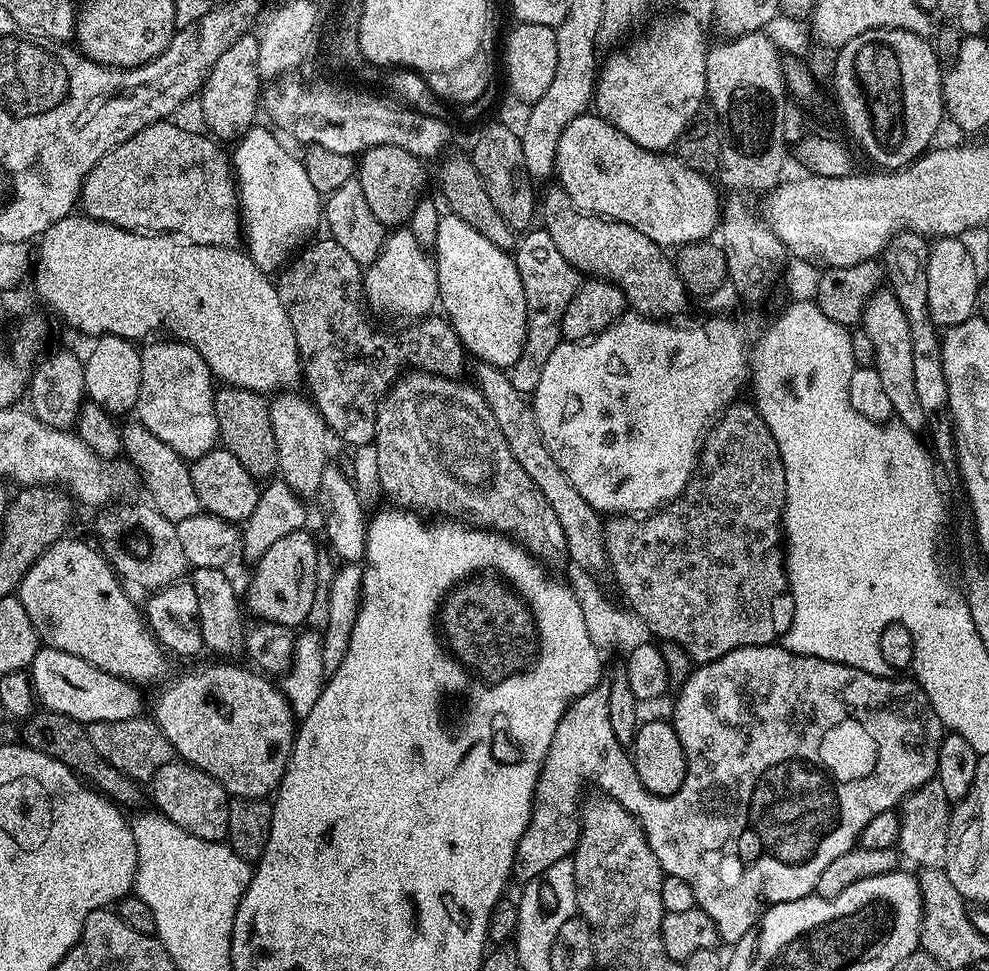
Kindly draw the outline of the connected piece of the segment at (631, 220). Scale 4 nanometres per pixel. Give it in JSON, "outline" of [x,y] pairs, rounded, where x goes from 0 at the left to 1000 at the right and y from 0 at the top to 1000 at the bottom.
{"outline":[[[605,117],[580,122],[568,134],[560,181],[586,218],[641,233],[675,257],[715,248],[728,229],[730,202],[713,178],[698,175],[683,159],[658,157],[637,146]]]}

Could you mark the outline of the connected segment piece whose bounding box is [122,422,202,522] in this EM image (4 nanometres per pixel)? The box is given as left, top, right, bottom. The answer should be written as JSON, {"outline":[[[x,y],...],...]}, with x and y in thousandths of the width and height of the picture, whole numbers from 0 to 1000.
{"outline":[[[140,435],[124,438],[123,465],[130,477],[137,479],[141,493],[150,502],[149,514],[172,537],[203,530],[204,524],[200,517],[200,509],[196,506],[196,496],[192,496],[192,478],[185,474],[164,451],[156,451],[148,439]]]}

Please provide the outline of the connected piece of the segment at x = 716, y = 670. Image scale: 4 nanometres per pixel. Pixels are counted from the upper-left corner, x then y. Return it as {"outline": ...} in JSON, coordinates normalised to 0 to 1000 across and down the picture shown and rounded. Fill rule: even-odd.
{"outline":[[[785,661],[743,667],[741,671],[734,673],[727,680],[701,687],[698,698],[686,711],[688,722],[685,723],[679,737],[677,736],[677,744],[686,756],[686,764],[690,764],[690,772],[694,777],[696,786],[694,801],[679,820],[660,820],[649,809],[649,805],[643,800],[643,791],[639,787],[638,778],[633,773],[632,767],[627,766],[625,760],[621,760],[621,751],[617,748],[615,705],[611,702],[603,704],[593,716],[585,717],[575,725],[560,752],[556,772],[550,782],[550,791],[542,806],[538,846],[528,859],[524,867],[524,875],[520,880],[519,903],[523,907],[528,906],[527,908],[544,906],[550,898],[562,893],[564,888],[581,878],[582,869],[586,866],[587,847],[584,832],[582,836],[582,811],[593,806],[594,803],[603,803],[604,809],[611,815],[608,817],[623,824],[647,848],[647,854],[651,857],[657,875],[661,875],[661,884],[665,884],[671,901],[690,904],[690,908],[694,908],[694,912],[698,912],[698,917],[702,919],[704,934],[709,935],[711,939],[719,939],[722,954],[726,954],[729,969],[733,973],[736,971],[736,974],[743,974],[768,949],[768,944],[772,942],[776,935],[822,922],[827,912],[827,903],[835,897],[835,892],[839,892],[843,884],[867,872],[870,860],[885,839],[905,833],[924,814],[928,814],[936,805],[947,802],[949,768],[950,763],[957,757],[957,751],[951,746],[948,735],[942,730],[940,719],[925,699],[897,700],[896,696],[876,694],[872,690],[860,688],[857,684],[848,684],[842,680],[809,676]],[[763,774],[778,774],[777,816],[772,816],[772,799],[768,796],[763,781],[760,780]],[[748,910],[760,910],[760,931],[740,931],[752,923],[752,915]]]}

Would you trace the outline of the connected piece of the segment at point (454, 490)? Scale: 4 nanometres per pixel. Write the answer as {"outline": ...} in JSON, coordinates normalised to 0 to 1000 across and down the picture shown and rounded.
{"outline":[[[413,381],[405,386],[404,390],[392,401],[388,411],[384,414],[384,421],[380,423],[380,452],[378,454],[380,462],[382,463],[382,492],[384,493],[382,503],[393,511],[395,518],[399,522],[407,523],[410,525],[420,525],[425,529],[433,529],[429,527],[446,527],[444,530],[449,533],[460,533],[482,546],[492,546],[494,548],[507,548],[509,552],[516,552],[522,559],[526,560],[537,571],[542,574],[543,578],[549,579],[551,582],[571,580],[574,577],[574,563],[572,562],[572,550],[568,550],[568,538],[564,538],[564,529],[560,529],[560,521],[556,521],[556,517],[552,517],[552,513],[548,513],[548,505],[544,505],[544,501],[540,501],[540,496],[536,496],[536,488],[532,488],[532,484],[528,484],[528,480],[524,480],[524,472],[520,472],[520,468],[516,468],[512,451],[508,451],[508,443],[504,443],[504,435],[499,435],[499,426],[495,422],[495,418],[491,418],[491,410],[485,405],[485,401],[481,399],[480,394],[473,393],[468,395],[468,390],[458,389],[456,387],[441,387],[437,383],[426,383],[424,381]]]}

